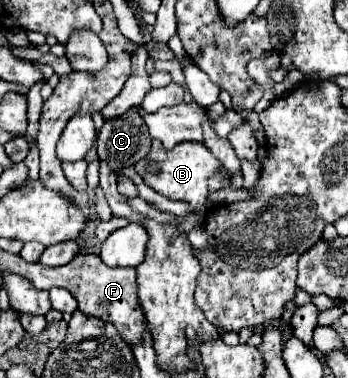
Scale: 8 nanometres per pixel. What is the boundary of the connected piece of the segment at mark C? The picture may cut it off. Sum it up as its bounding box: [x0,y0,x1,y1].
[98,107,152,171]

